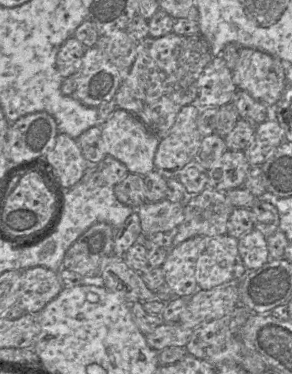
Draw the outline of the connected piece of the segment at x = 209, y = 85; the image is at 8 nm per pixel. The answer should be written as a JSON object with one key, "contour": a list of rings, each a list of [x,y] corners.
{"contour":[[[215,56],[198,79],[196,105],[201,108],[222,107],[232,103],[238,88],[221,56]]]}

